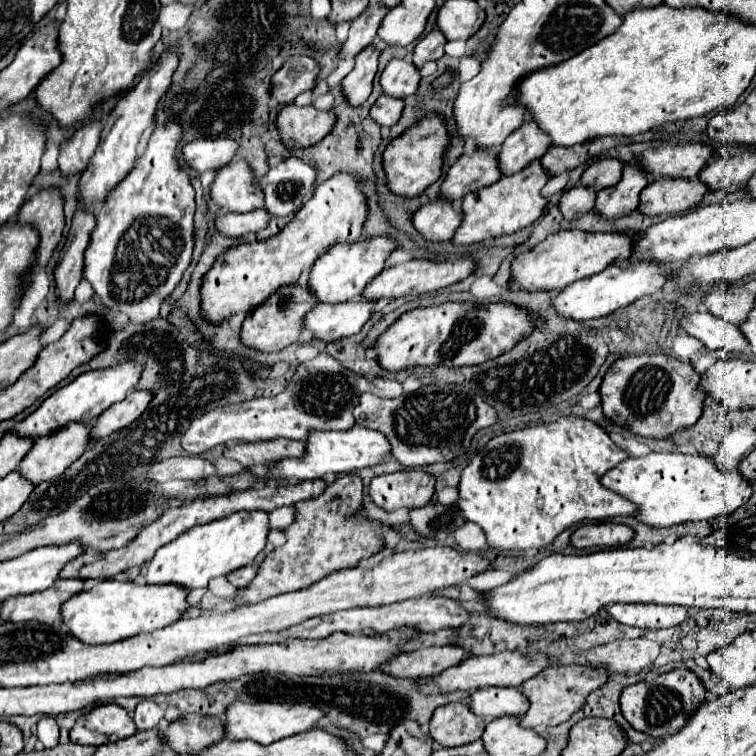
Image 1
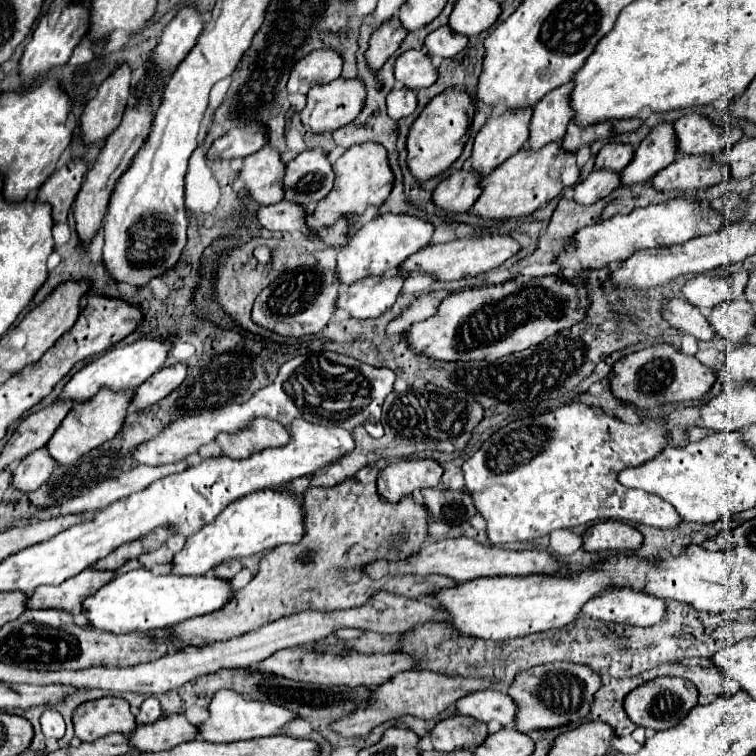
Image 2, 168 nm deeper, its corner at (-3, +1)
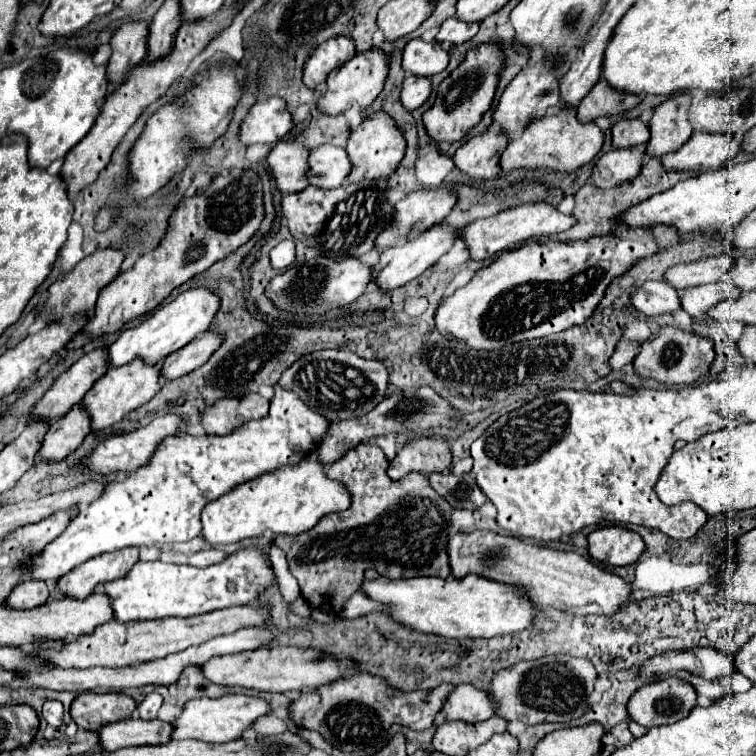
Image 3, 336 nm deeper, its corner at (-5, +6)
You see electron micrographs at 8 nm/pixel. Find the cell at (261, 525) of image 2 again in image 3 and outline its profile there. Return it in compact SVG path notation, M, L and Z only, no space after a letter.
M307 456L299 466L283 466L275 472L263 474L257 480L239 484L219 500L205 506L201 514L201 536L207 546L237 544L245 538L257 538L265 532L279 534L303 534L313 528L321 516L349 508L351 496L347 488L335 480L327 480L325 466L319 460Z

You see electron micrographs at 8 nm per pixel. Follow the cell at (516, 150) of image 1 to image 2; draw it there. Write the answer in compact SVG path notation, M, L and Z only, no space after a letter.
M565 83L553 91L549 91L537 105L531 117L531 137L527 145L531 149L539 149L549 141L559 141L565 135L569 121L573 119L573 109L569 105L569 97L575 85Z

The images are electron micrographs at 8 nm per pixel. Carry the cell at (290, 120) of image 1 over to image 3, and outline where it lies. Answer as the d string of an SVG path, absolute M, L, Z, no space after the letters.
M371 48L363 54L357 54L355 58L345 62L339 70L333 70L331 76L327 78L327 90L317 100L319 112L323 112L327 116L337 116L353 106L369 108L373 104L373 100L379 96L379 92L383 90L385 76L387 76L387 56L383 50Z

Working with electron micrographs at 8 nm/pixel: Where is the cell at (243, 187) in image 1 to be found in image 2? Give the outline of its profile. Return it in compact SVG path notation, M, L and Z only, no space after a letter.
M267 145L261 151L245 157L239 177L241 177L247 193L259 205L279 203L283 199L285 163L281 161L277 149Z

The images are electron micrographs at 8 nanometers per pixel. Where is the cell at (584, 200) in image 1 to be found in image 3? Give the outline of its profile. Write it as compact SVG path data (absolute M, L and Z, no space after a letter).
M639 146L603 154L591 170L591 184L595 184L595 188L613 188L615 184L635 178L639 174L643 156L645 150Z

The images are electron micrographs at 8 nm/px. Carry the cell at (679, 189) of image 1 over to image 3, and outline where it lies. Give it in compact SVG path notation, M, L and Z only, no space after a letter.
M693 132L693 136L681 146L681 150L671 152L661 158L663 168L673 172L707 172L721 168L727 160L735 158L739 152L739 142L707 132Z

